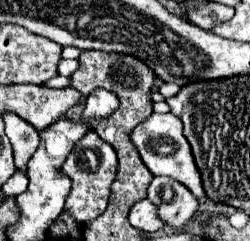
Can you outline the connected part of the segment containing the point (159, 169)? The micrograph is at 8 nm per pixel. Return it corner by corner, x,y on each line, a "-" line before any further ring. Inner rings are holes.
172,112
168,114
152,114
146,122
138,124
138,128
132,132
132,142
140,152
142,162
154,176
168,176
172,180
178,180
184,184
198,200
204,198
204,188
200,180
200,172
194,164
190,144
182,134
182,122

